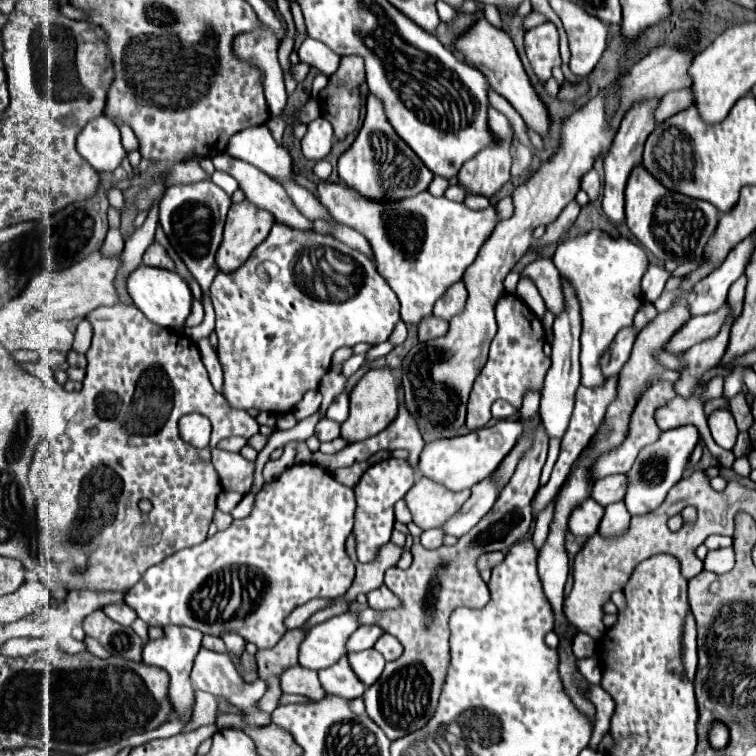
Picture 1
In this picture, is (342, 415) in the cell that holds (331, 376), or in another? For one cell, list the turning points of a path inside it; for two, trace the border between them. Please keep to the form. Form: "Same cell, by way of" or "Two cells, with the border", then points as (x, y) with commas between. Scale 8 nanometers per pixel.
Two cells, with the border (326, 416), (326, 411), (328, 410), (328, 407), (332, 404), (332, 401), (334, 401), (334, 399), (341, 392), (344, 392)

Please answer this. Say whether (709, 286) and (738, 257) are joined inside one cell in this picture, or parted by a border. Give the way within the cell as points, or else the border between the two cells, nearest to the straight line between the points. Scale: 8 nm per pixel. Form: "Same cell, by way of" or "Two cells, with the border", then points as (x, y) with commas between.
Same cell, by way of (725, 271)

